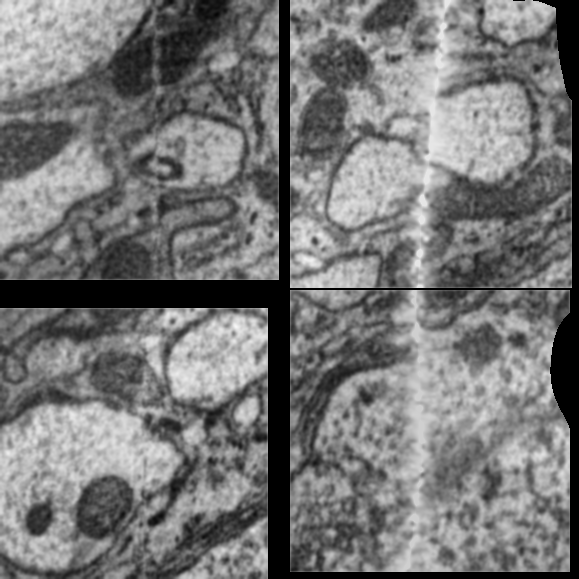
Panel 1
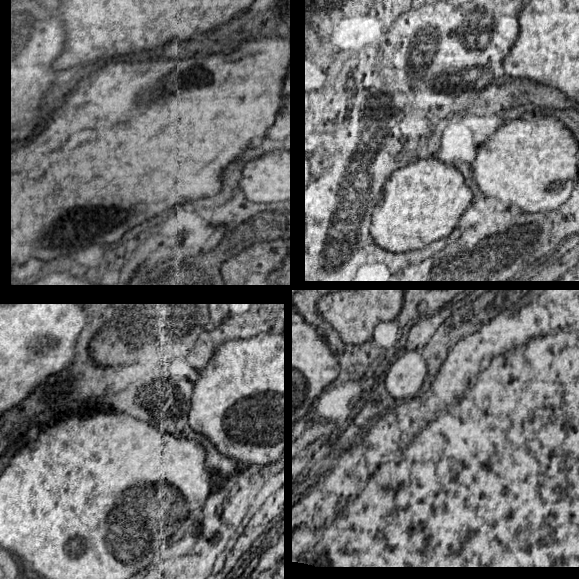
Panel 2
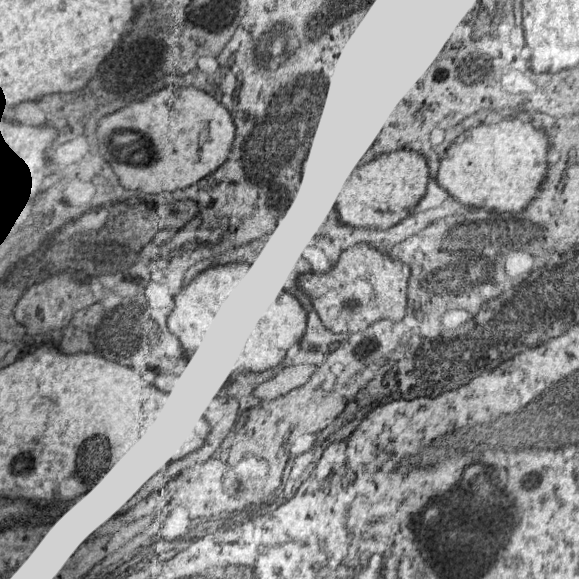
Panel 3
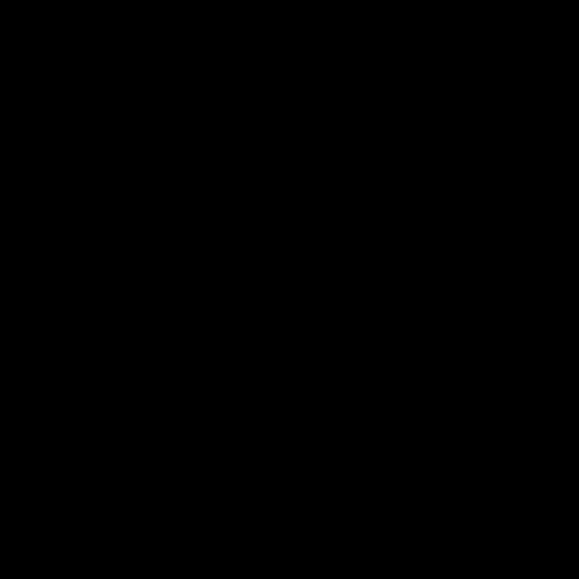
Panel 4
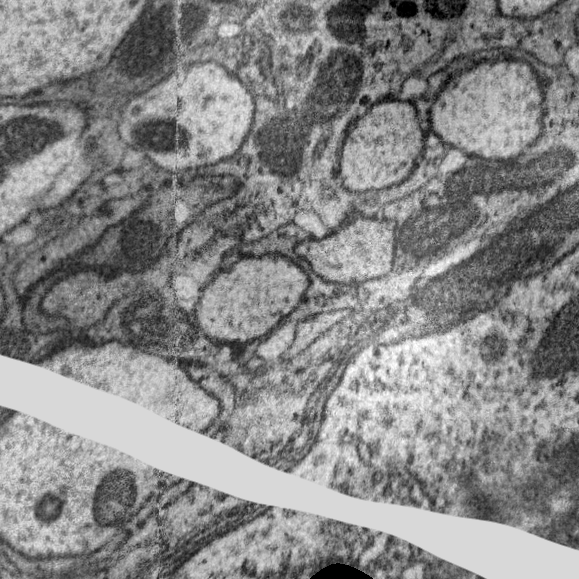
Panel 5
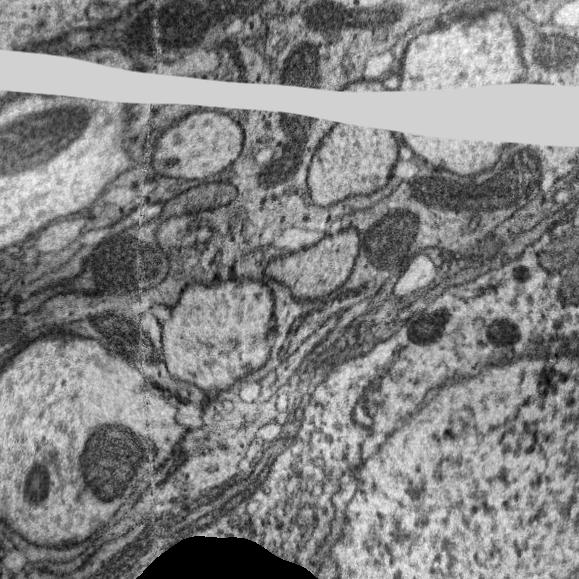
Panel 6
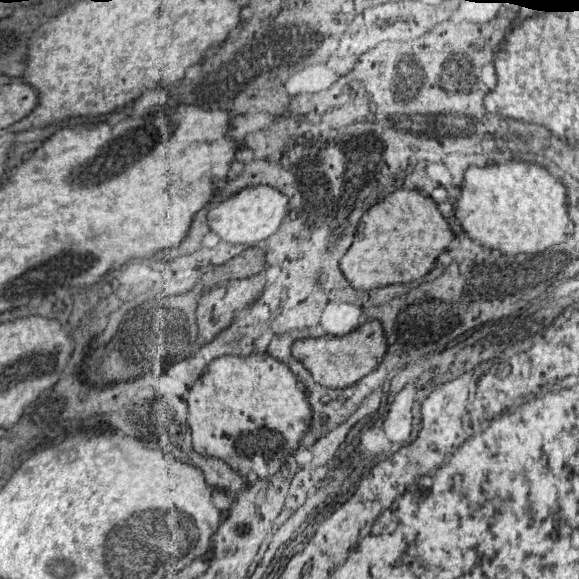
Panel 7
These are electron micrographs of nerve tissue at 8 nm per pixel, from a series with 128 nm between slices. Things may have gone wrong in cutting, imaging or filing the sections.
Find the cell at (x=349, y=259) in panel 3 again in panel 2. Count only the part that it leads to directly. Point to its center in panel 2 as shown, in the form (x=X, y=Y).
(x=354, y=314)

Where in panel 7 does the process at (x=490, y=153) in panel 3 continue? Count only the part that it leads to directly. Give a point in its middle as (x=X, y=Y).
(x=519, y=209)

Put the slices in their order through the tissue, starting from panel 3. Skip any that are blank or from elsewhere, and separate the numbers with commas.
3, 5, 1, 6, 7, 2

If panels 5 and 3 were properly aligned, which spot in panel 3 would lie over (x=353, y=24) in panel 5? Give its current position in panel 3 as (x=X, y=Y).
(x=327, y=49)

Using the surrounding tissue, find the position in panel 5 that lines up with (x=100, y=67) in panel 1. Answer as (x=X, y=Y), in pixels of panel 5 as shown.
(x=120, y=49)

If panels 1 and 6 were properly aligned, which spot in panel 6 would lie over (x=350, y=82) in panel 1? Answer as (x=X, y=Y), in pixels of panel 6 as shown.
(x=323, y=27)

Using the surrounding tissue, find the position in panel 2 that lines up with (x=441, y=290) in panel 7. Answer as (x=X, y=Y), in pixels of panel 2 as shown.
(x=457, y=244)

